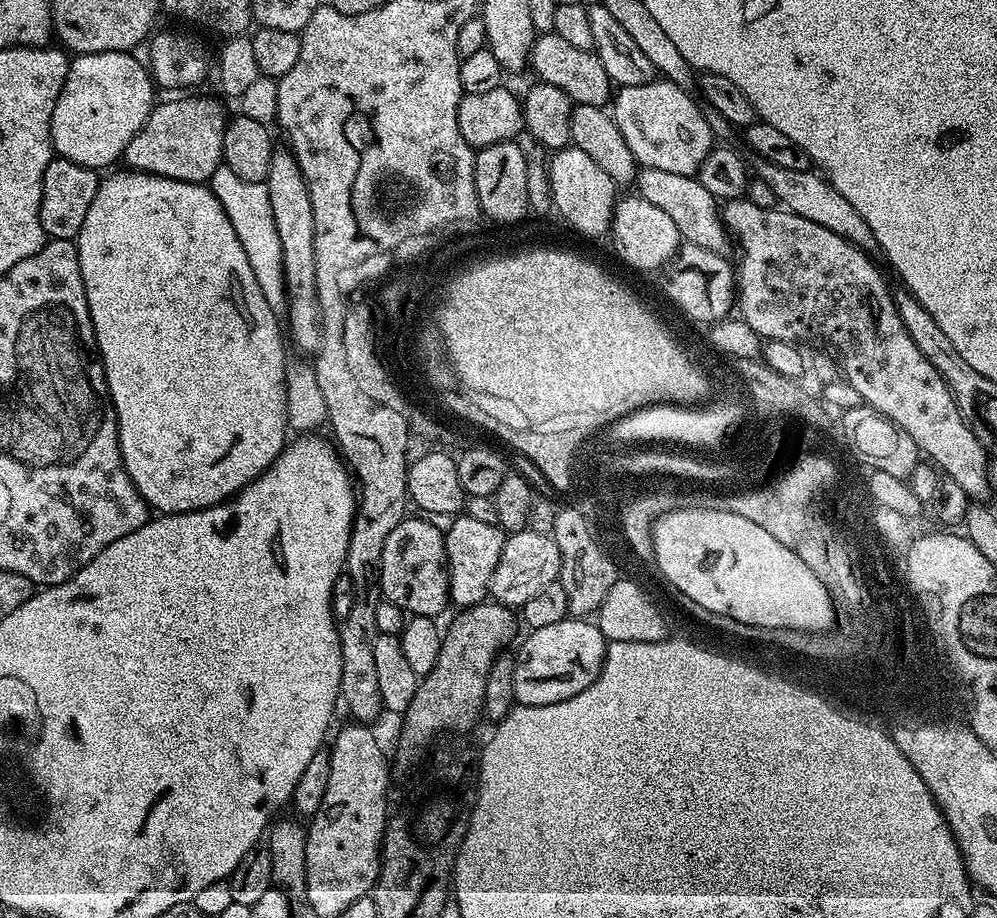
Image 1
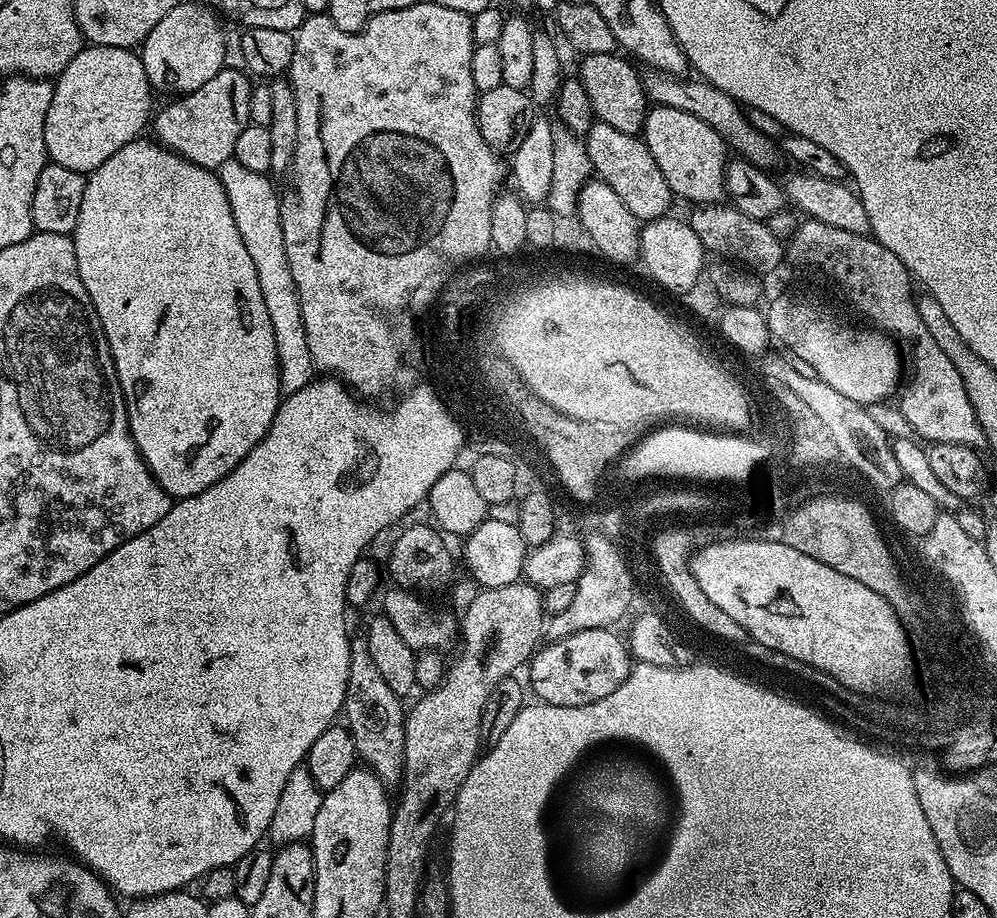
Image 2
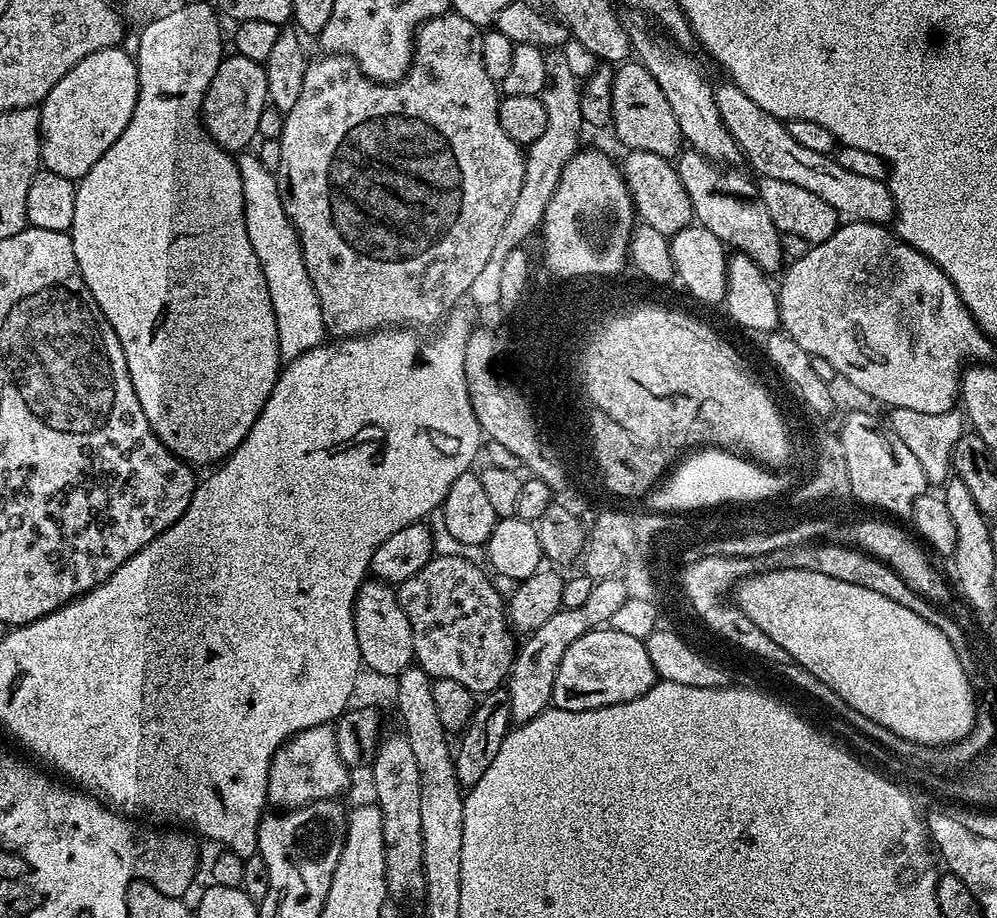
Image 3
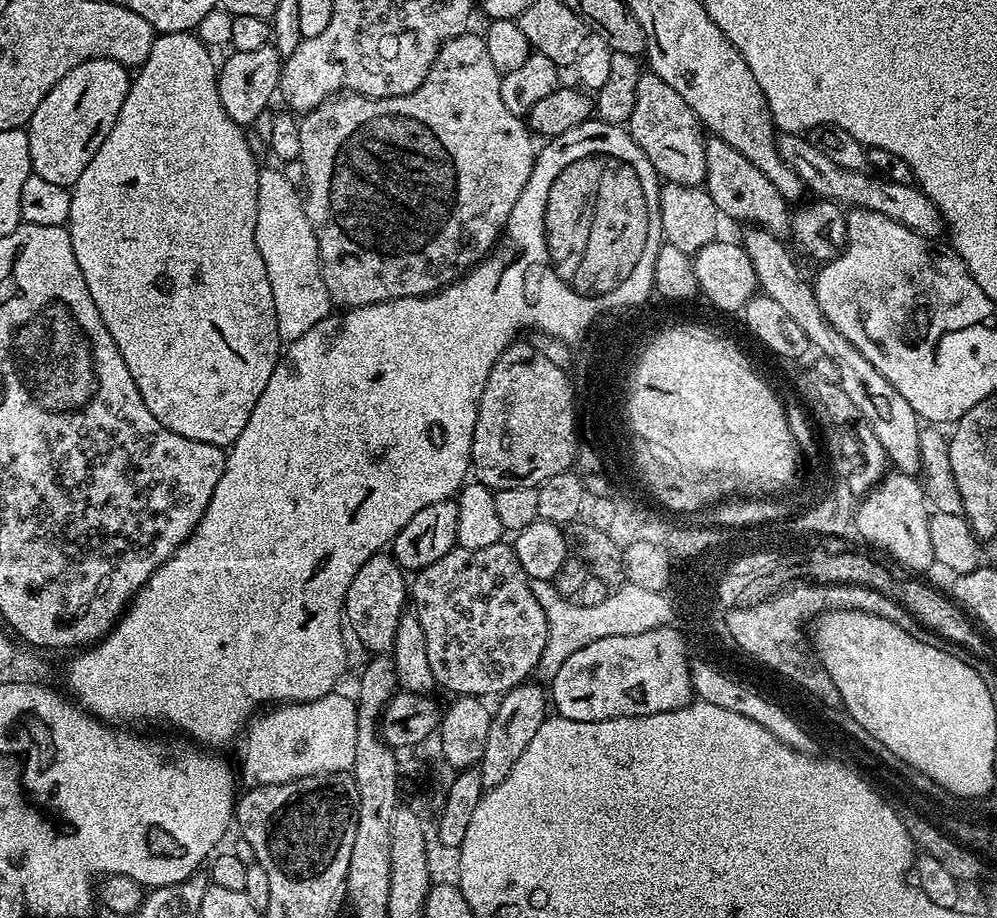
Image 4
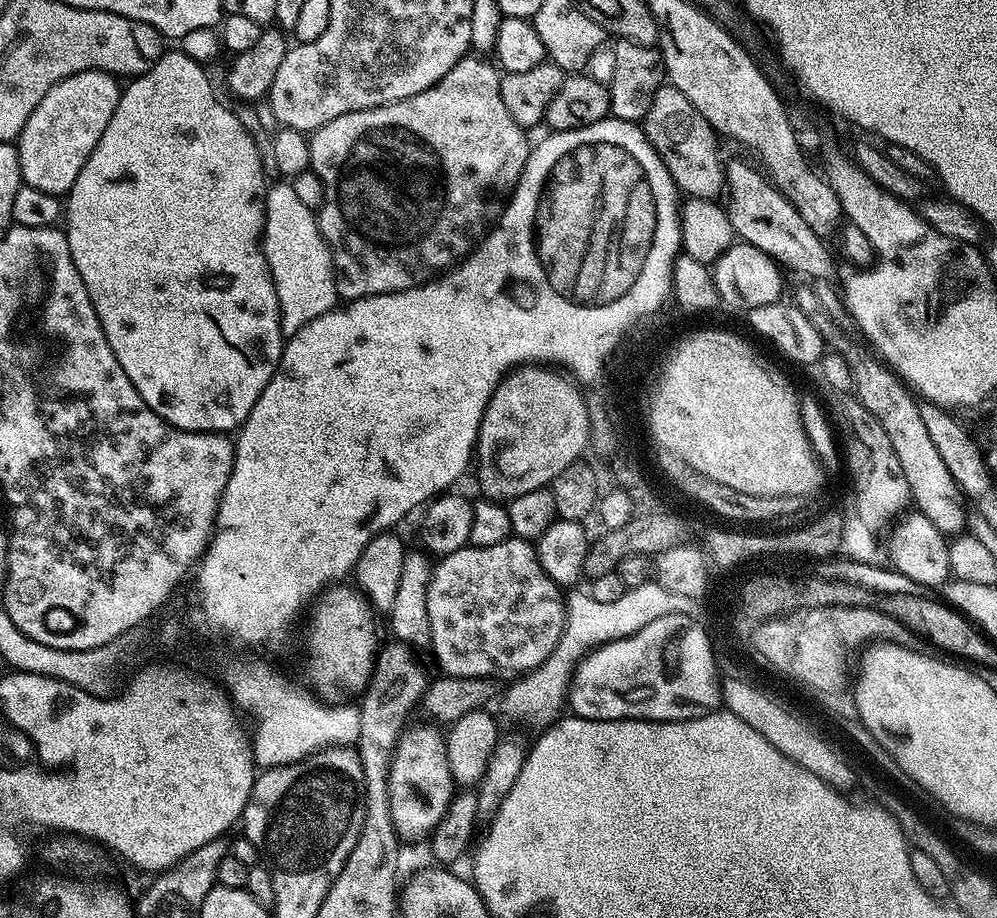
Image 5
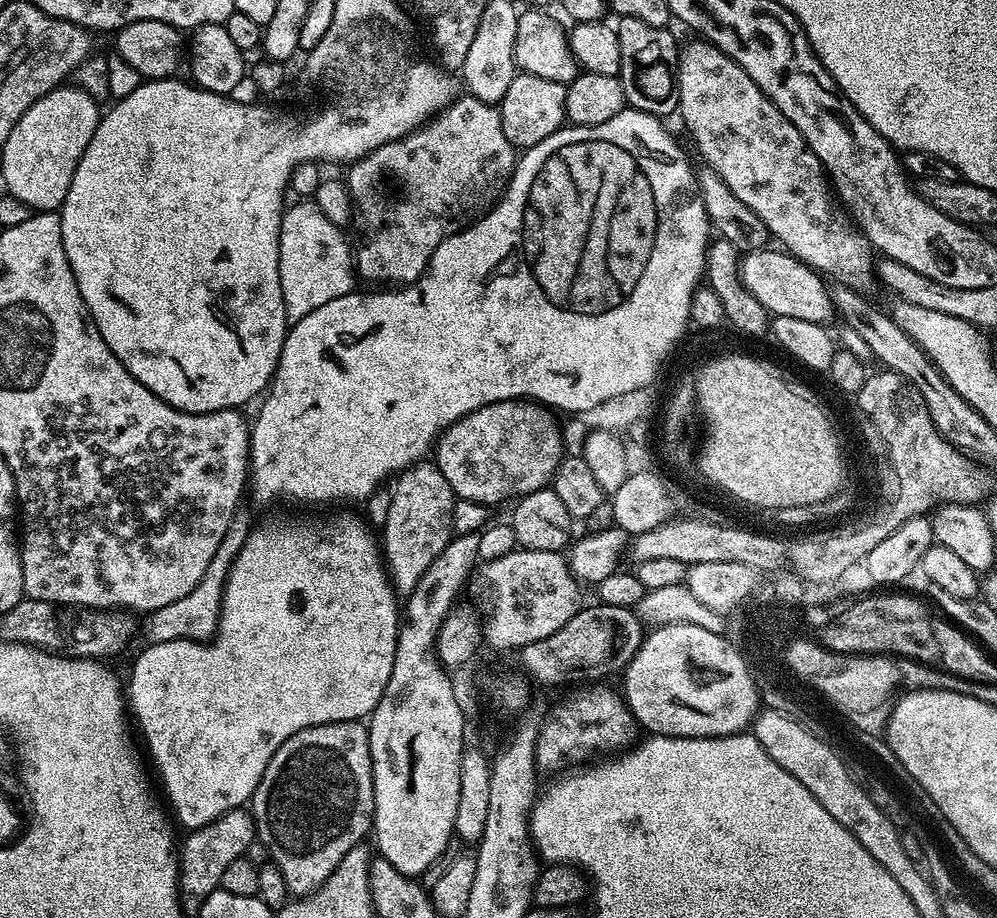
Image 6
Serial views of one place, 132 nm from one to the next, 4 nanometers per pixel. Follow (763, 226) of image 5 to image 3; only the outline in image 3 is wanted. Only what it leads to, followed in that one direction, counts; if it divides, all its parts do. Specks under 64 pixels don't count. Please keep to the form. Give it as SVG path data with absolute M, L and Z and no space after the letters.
M633 27L630 35L635 59L642 66L646 66L650 74L654 74L654 82L662 86L662 94L666 94L666 102L670 102L674 118L678 118L683 143L709 160L715 160L725 166L739 165L742 160L739 144L723 124L722 114L719 113L718 104L715 102L713 85L708 85L708 80L700 73L699 66L682 53L684 51L679 47L667 39L664 41L662 37L655 36L648 28Z

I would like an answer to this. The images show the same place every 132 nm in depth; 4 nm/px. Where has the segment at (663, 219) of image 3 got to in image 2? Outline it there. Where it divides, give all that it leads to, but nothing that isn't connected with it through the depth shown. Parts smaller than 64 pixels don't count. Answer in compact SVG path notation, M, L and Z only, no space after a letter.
M596 122L582 141L589 155L591 171L626 202L626 210L630 210L637 220L647 222L669 215L671 208L668 207L674 203L672 191L666 178L662 178L662 170L658 170L658 162L654 162L654 154L650 154L639 135L622 134L622 130L614 130L614 126Z

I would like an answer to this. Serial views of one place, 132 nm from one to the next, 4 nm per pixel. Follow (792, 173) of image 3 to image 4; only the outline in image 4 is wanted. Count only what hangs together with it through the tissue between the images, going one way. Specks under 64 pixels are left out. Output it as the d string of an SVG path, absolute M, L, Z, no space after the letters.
M785 133L779 139L780 153L783 160L787 162L795 173L805 183L805 187L817 197L833 201L841 206L847 206L849 209L854 208L869 208L871 212L878 212L886 214L890 218L894 218L896 222L902 226L906 226L910 230L914 230L914 234L922 234L931 240L940 240L946 232L946 225L944 222L944 214L938 206L934 206L934 202L930 199L920 187L916 184L903 184L902 182L890 182L885 180L879 174L871 174L867 171L855 172L854 170L846 170L842 166L838 166L838 162L831 162L830 158L826 156L825 152L820 149L817 143L811 139L806 140L807 137L799 133Z

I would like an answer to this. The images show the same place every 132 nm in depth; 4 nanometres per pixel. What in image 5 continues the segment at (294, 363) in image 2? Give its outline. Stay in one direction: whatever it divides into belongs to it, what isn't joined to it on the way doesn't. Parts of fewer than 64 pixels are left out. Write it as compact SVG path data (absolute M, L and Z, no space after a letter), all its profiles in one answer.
M280 182L267 189L264 198L264 230L262 233L262 247L268 269L274 282L276 297L281 309L288 308L316 308L312 310L327 310L335 308L338 304L336 295L336 269L332 262L332 252L324 241L320 232L320 221L317 213L312 212L300 201L300 196L291 188L291 183Z

